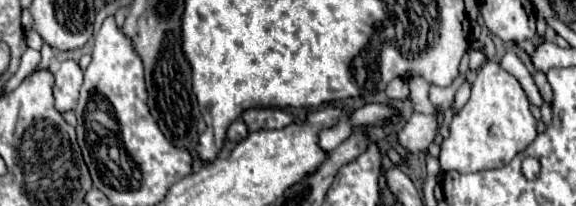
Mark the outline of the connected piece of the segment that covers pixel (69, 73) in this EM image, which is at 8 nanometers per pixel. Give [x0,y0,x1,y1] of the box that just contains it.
[53,59,83,113]

